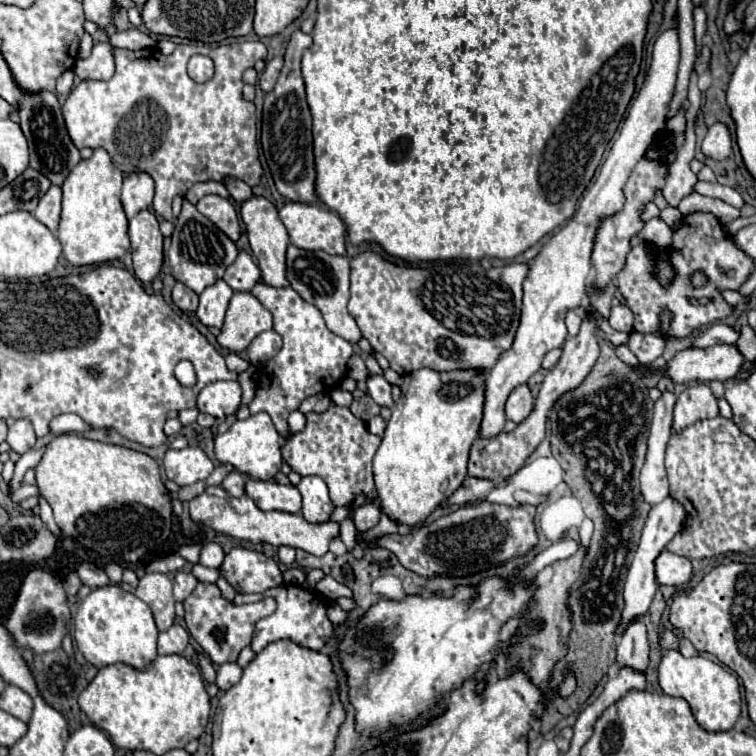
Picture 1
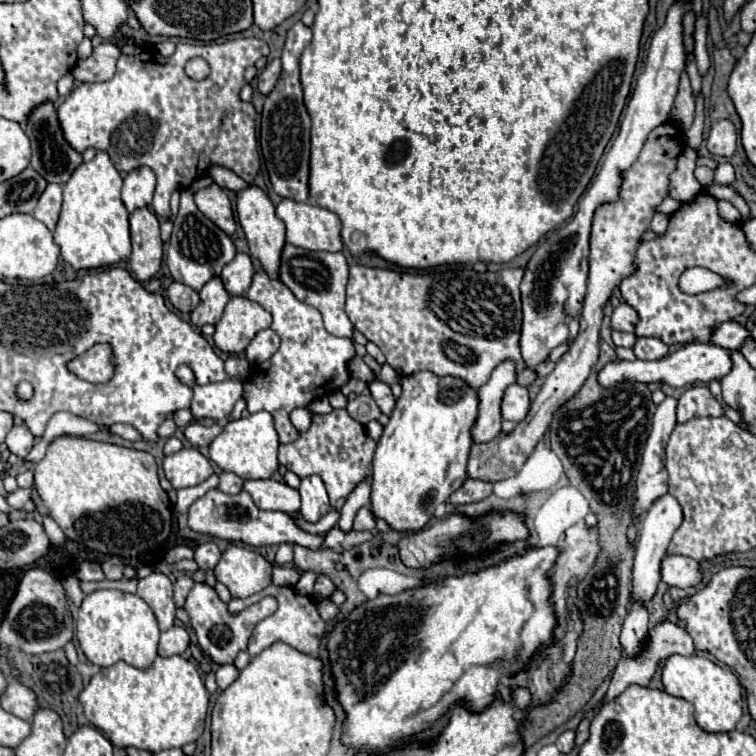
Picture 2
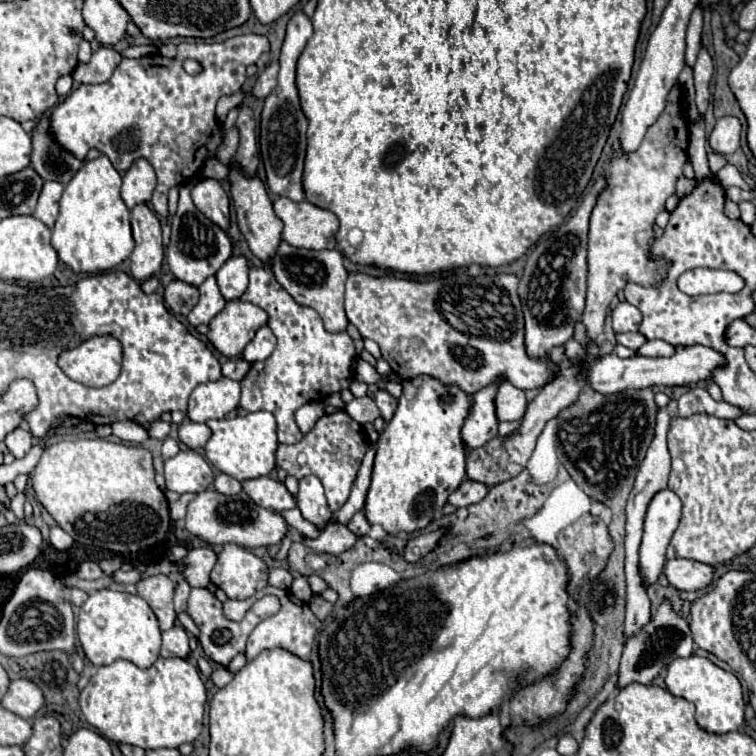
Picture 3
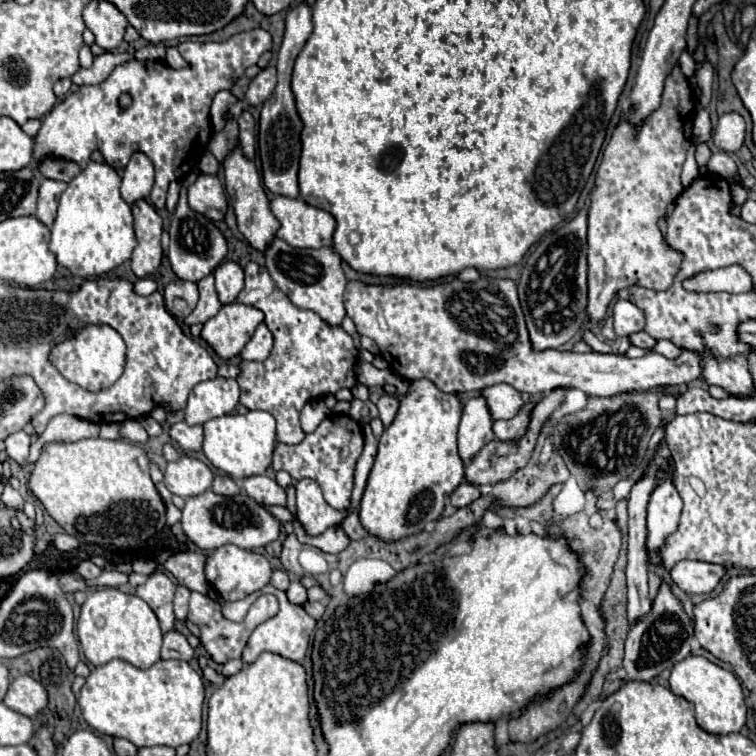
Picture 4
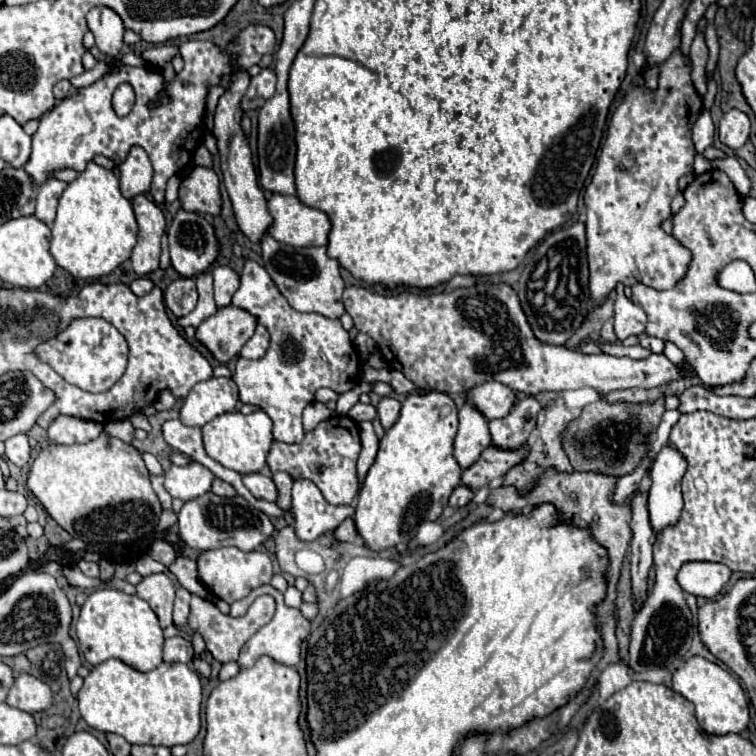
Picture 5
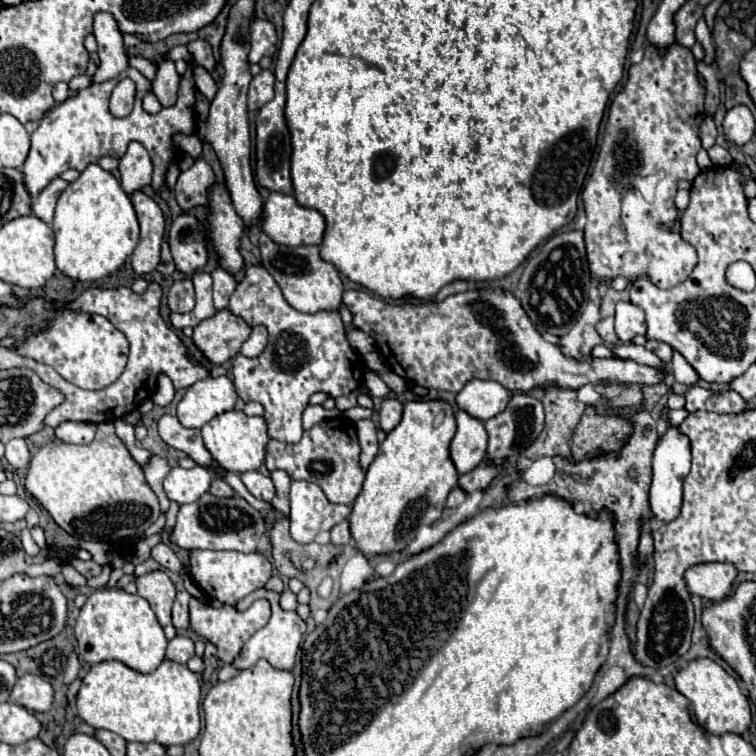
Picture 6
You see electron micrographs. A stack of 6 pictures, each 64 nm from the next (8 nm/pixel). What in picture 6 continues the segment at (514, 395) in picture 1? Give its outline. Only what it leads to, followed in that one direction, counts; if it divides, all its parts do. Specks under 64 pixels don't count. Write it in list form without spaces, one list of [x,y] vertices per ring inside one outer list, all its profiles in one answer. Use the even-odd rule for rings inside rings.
[[[474,378],[466,382],[464,388],[456,394],[456,404],[460,410],[484,422],[486,418],[500,414],[506,408],[510,396],[512,394],[498,382]]]

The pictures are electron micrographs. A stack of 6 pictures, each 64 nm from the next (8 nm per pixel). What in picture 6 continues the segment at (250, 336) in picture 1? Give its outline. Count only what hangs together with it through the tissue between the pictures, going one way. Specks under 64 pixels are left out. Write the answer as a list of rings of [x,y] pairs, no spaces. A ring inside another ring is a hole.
[[[220,310],[194,328],[192,342],[212,364],[224,364],[240,352],[250,330],[252,328],[230,310]]]

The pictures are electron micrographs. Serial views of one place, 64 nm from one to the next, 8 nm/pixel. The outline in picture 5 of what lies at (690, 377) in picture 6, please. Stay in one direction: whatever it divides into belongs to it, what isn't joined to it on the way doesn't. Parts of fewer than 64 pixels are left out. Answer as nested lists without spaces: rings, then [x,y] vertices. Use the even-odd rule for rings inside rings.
[[[668,342],[668,344],[666,344],[664,354],[666,354],[666,358],[668,358],[674,366],[678,366],[680,370],[684,370],[684,368],[686,368],[686,362],[684,362],[684,354],[682,354],[682,350],[678,350],[678,346],[674,346],[672,342]]]

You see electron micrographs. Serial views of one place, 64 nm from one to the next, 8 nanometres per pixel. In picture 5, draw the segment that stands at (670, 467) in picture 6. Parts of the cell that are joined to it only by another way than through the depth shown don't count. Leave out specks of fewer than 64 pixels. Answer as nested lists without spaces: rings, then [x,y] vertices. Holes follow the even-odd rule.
[[[664,444],[664,448],[656,454],[652,462],[652,488],[648,496],[648,512],[650,524],[656,532],[666,526],[672,526],[680,518],[684,506],[680,480],[684,478],[686,468],[686,458],[672,444]]]

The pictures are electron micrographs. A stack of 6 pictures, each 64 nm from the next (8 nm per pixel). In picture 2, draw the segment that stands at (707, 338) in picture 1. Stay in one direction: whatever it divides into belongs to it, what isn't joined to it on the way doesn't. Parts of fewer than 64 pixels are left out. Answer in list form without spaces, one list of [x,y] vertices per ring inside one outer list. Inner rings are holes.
[[[732,320],[732,322],[724,322],[716,330],[712,342],[716,346],[726,348],[726,350],[738,350],[738,348],[742,348],[742,344],[744,344],[746,338],[750,338],[750,330],[746,326],[740,326],[738,322]]]

